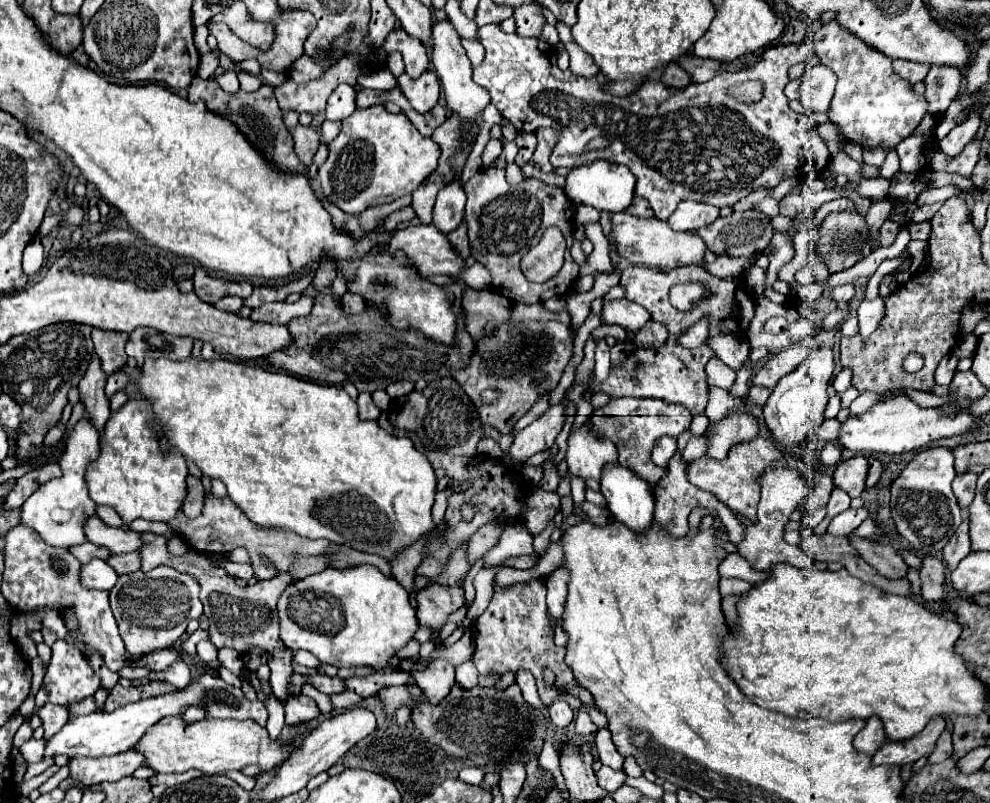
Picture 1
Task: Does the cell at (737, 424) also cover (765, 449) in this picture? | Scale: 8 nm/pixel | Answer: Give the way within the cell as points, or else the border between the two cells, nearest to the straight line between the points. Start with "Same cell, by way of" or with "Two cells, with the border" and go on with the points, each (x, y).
Two cells, with the border (705, 456), (715, 460), (727, 459), (730, 449), (734, 445), (755, 439), (758, 436)

